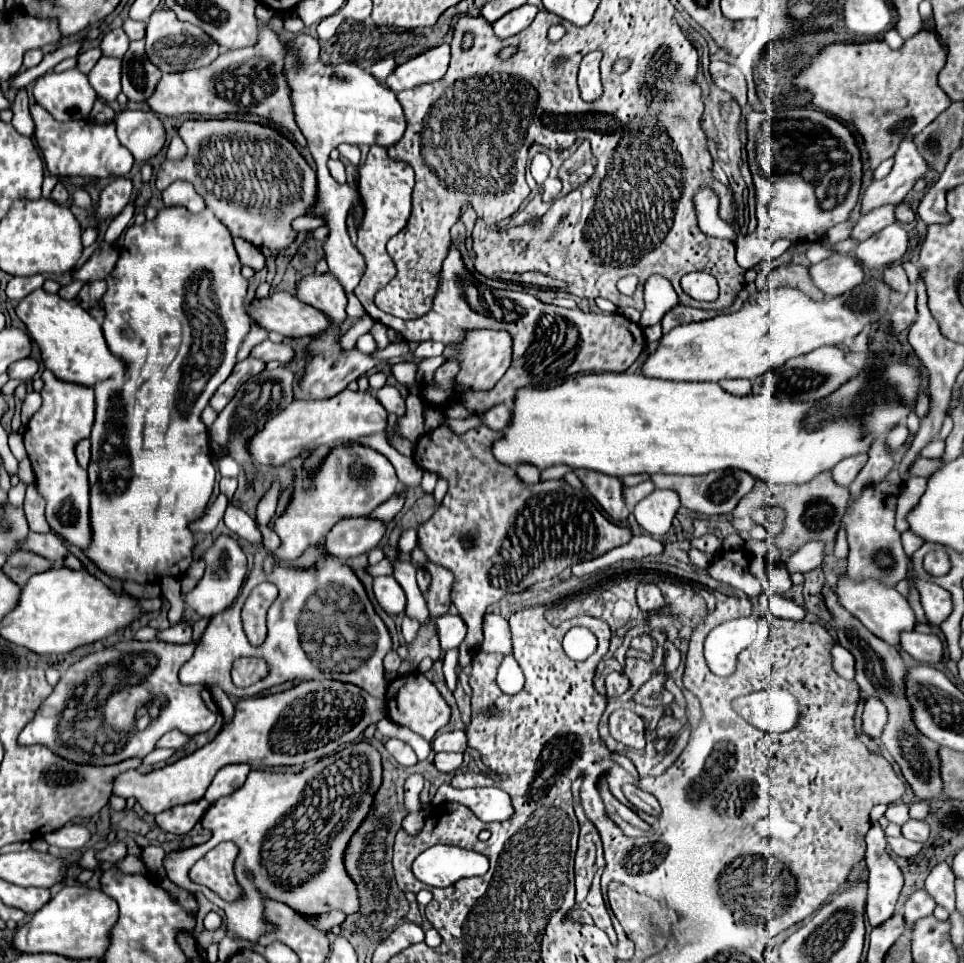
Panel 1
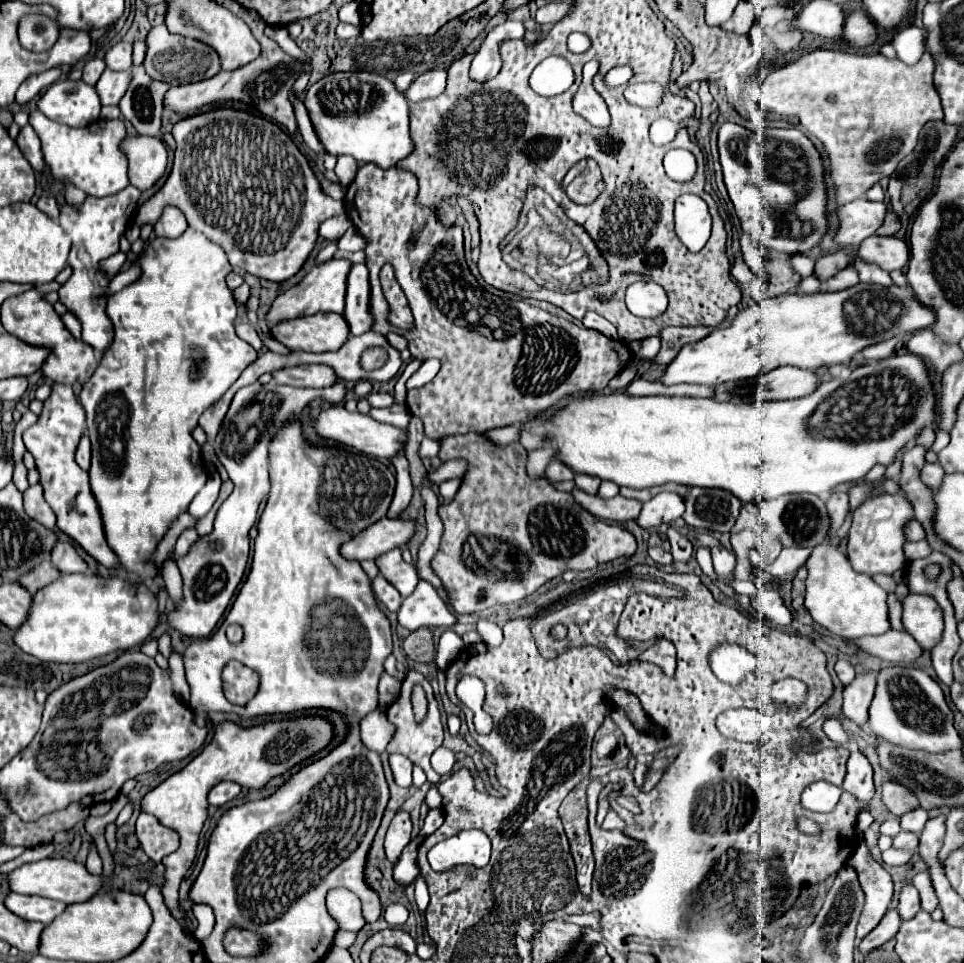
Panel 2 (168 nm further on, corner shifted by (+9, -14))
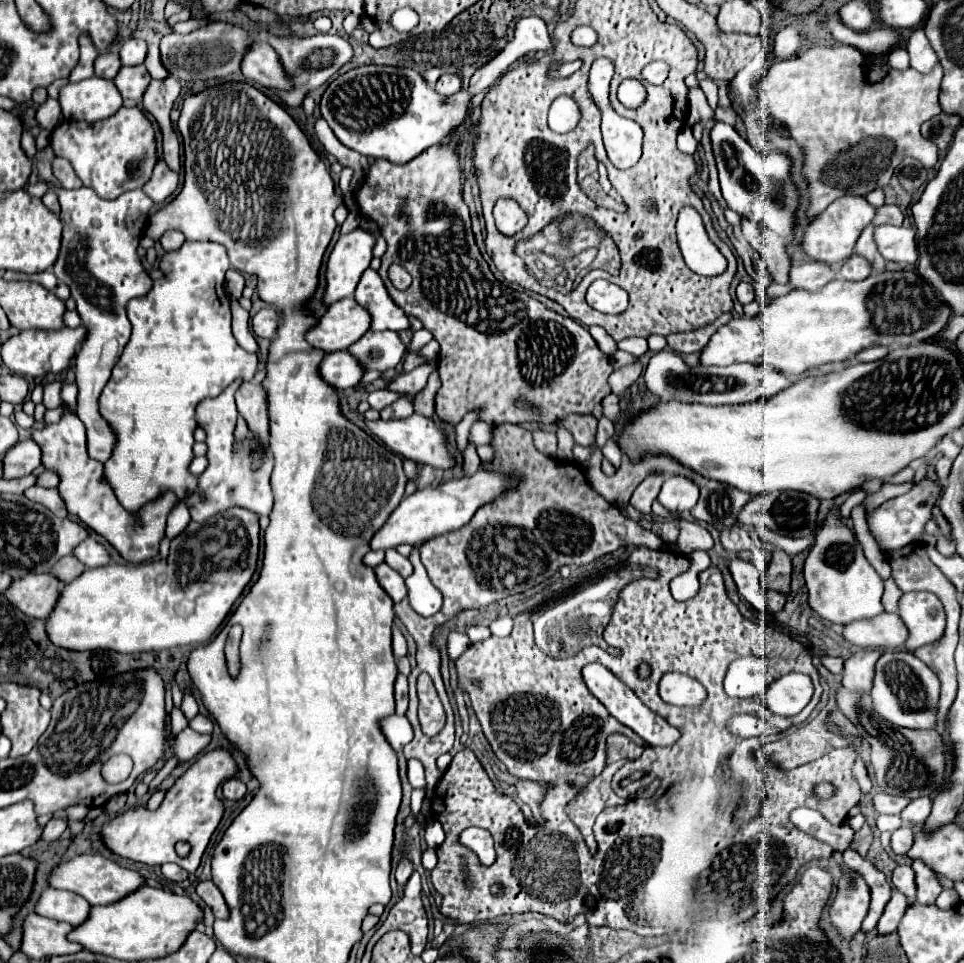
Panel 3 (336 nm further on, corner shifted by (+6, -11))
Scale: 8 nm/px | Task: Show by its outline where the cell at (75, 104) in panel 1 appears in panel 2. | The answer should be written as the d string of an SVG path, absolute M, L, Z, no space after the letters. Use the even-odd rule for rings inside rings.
M57 81L39 99L37 109L59 123L69 127L87 127L99 117L97 91L83 81Z

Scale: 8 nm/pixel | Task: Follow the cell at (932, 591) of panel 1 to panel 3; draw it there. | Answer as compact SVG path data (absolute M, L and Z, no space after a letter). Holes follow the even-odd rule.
M906 592L898 602L898 614L908 626L906 650L940 640L946 628L944 608L932 592Z

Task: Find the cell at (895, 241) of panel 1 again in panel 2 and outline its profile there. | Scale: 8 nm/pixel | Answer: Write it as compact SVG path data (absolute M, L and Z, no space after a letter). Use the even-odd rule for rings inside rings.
M871 235L859 245L857 257L861 257L865 263L873 263L885 271L895 271L907 263L909 247L899 237Z

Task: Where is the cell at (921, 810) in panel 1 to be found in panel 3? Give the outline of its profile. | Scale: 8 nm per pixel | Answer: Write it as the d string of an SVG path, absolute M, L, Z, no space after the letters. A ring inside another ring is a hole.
M920 798L920 800L912 800L904 810L902 810L902 820L904 822L916 822L916 824L922 824L926 822L928 814L930 814L930 808L932 808L932 800L930 798Z

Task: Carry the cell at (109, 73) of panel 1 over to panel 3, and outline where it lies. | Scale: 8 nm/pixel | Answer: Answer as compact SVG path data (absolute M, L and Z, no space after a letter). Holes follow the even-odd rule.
M140 64L140 66L122 66L118 76L114 78L114 84L120 88L120 94L124 98L140 100L140 96L144 96L144 92L146 92L150 80L152 78L150 78L146 66Z

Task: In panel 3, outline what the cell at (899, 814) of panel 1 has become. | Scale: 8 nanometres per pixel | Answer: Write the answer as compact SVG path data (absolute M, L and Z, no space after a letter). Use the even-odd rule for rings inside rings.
M878 816L876 824L878 824L880 832L884 832L884 830L894 832L894 830L898 830L902 826L902 820L900 820L900 816Z

